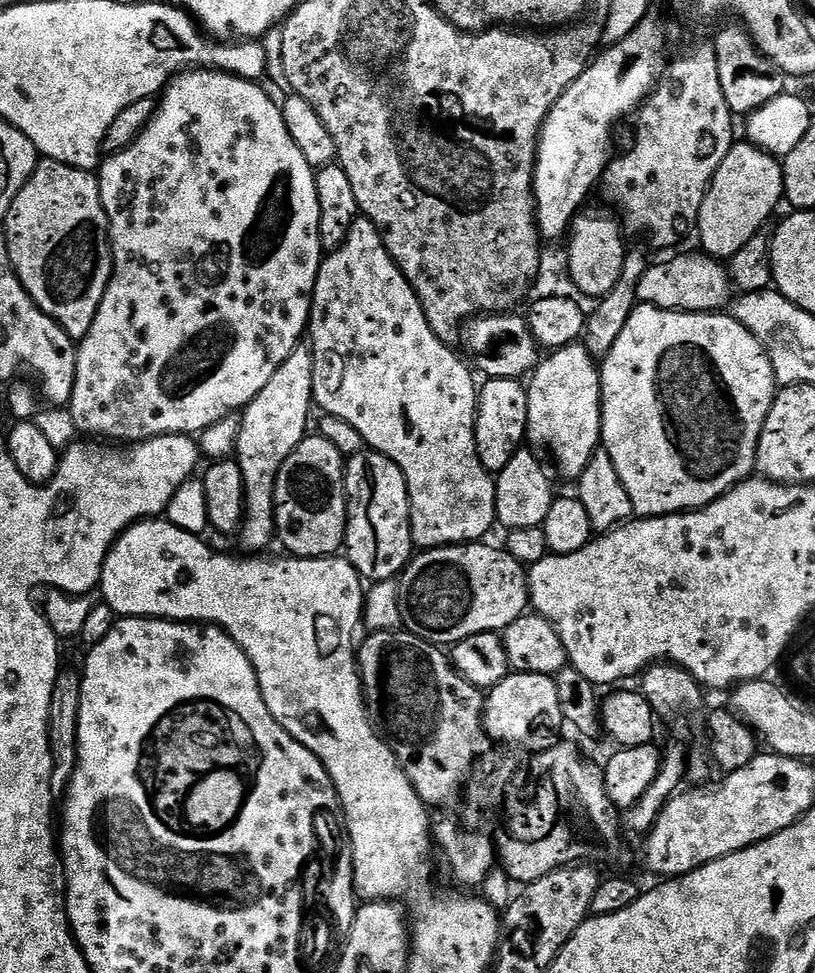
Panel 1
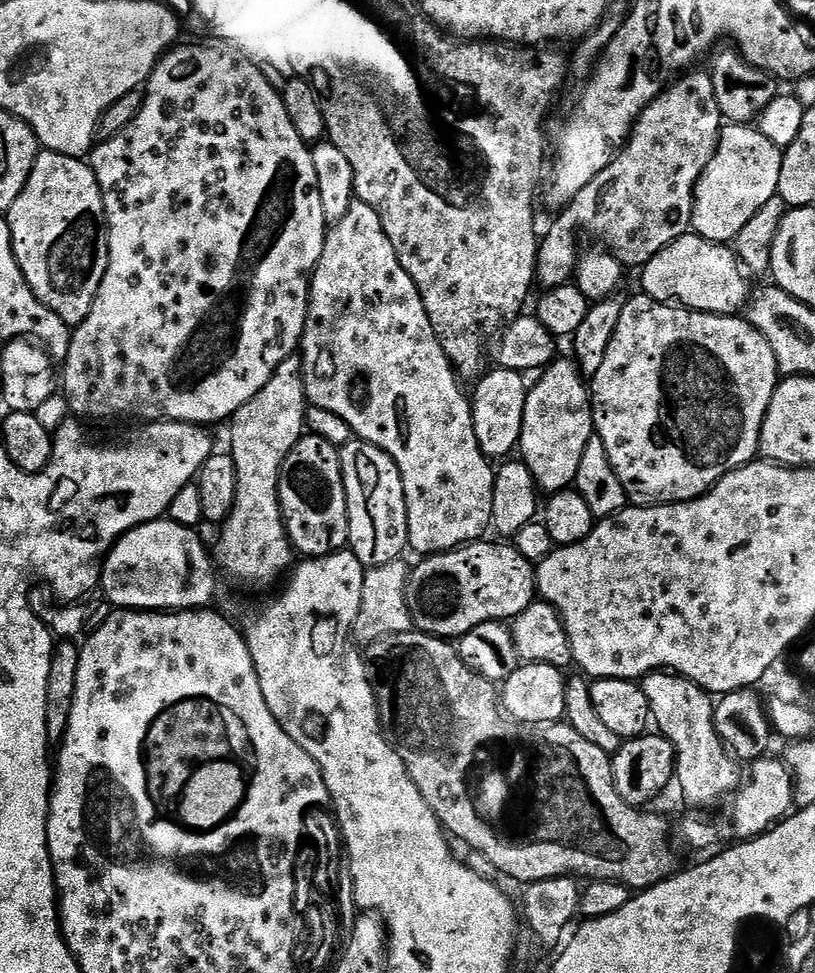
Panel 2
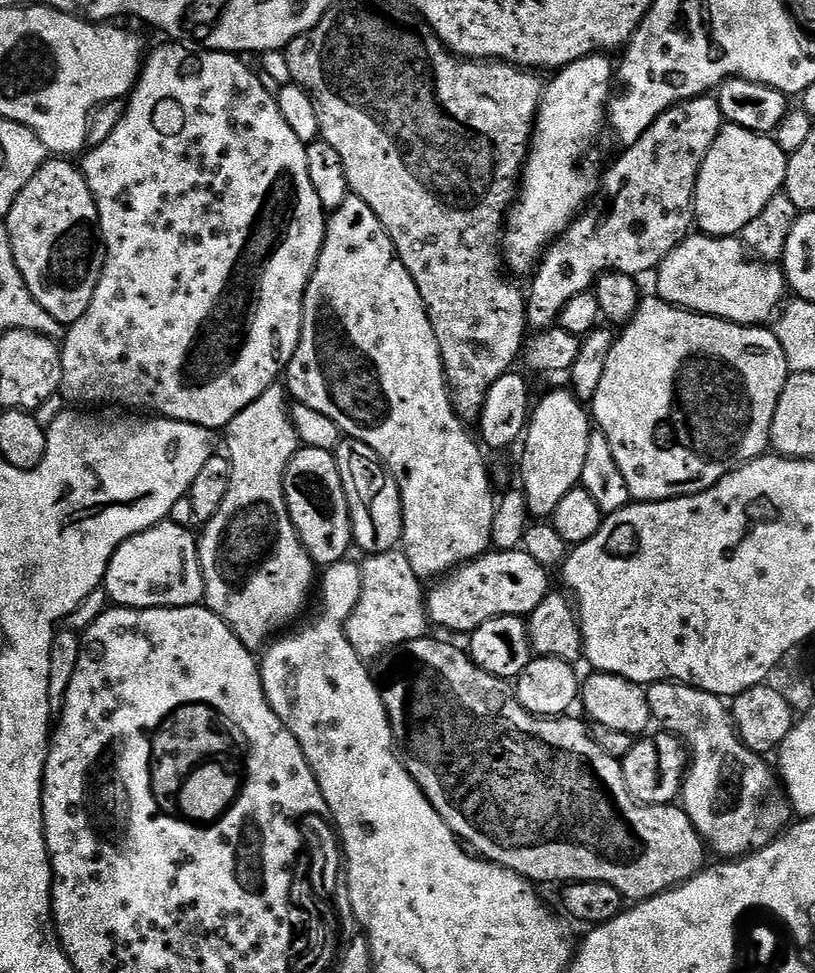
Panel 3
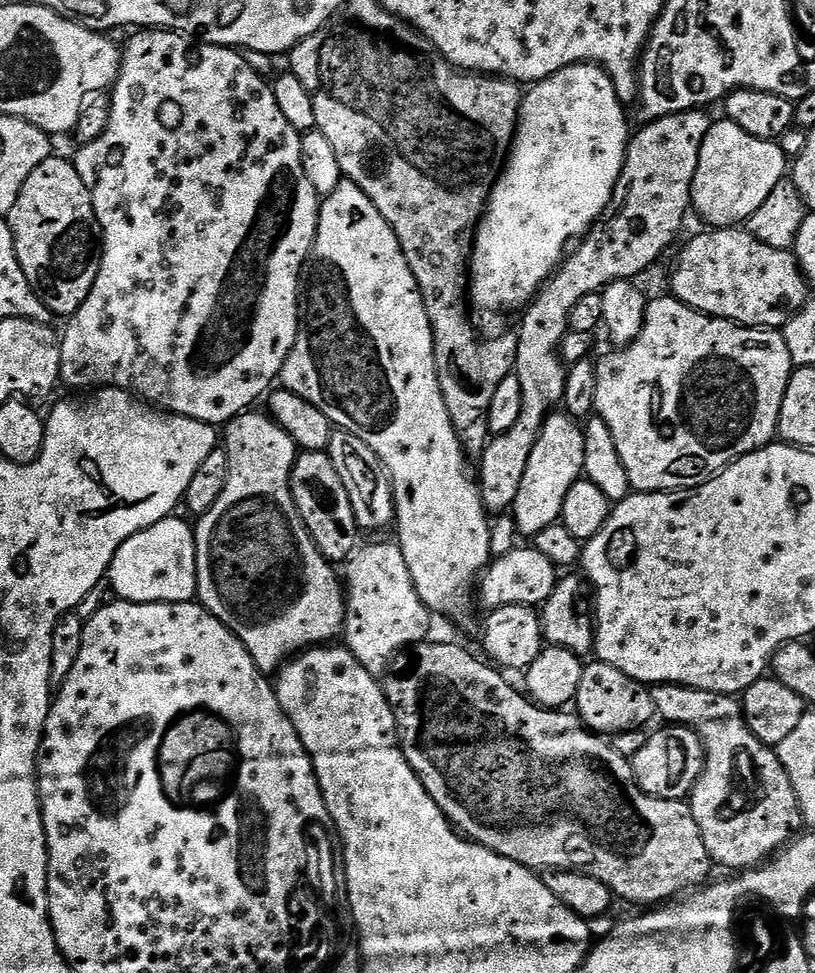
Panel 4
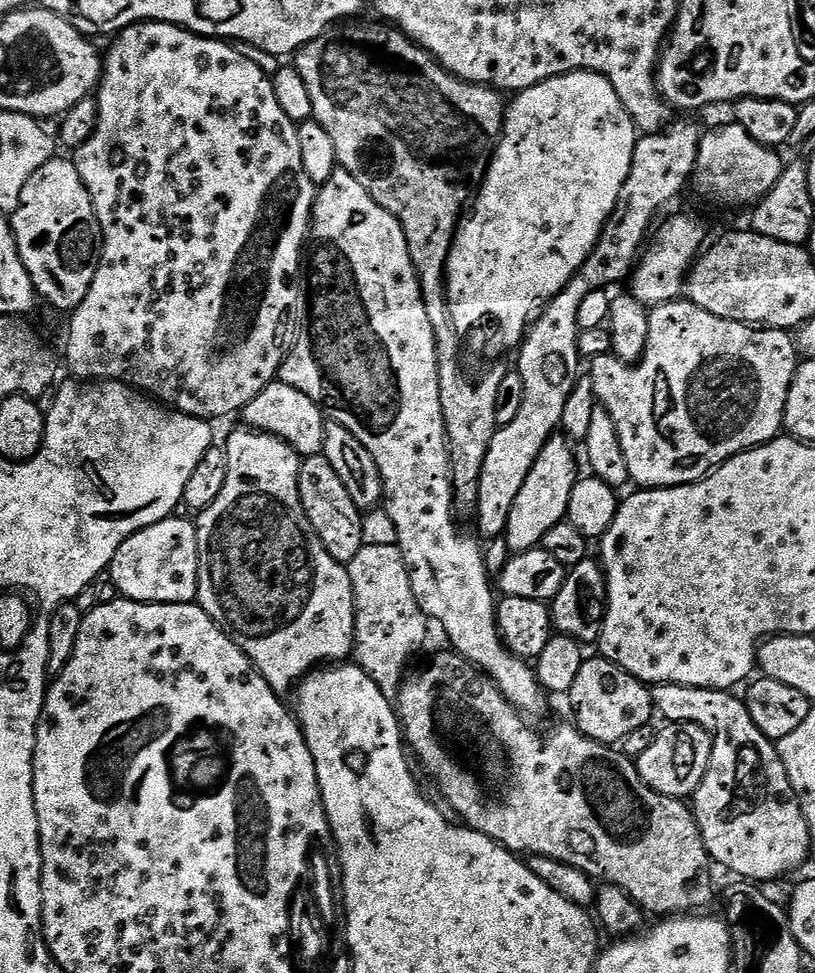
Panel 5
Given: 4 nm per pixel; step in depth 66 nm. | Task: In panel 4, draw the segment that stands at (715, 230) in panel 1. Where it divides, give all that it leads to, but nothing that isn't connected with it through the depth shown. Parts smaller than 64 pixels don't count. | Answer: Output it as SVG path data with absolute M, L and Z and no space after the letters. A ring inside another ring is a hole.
M717 119L706 138L702 138L698 170L694 170L692 179L691 211L697 212L708 223L705 225L713 229L743 225L766 201L770 190L785 179L789 168L789 157L777 141L754 138L754 134L746 134L733 120Z

